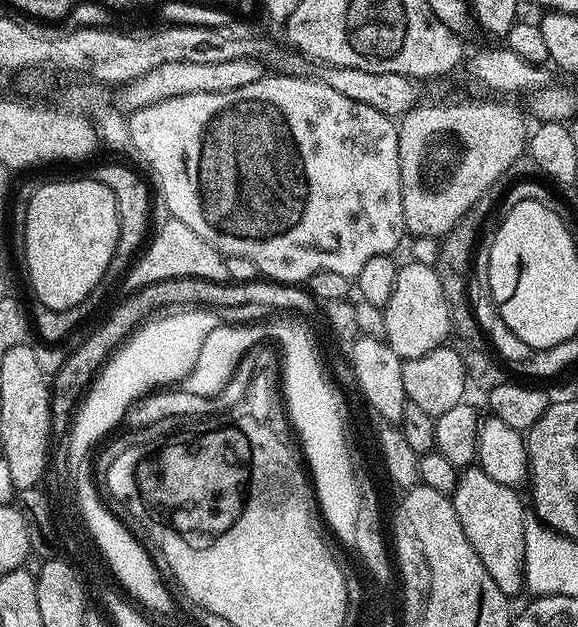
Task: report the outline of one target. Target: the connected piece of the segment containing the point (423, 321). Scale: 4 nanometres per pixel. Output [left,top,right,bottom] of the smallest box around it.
[384,260,453,360]

